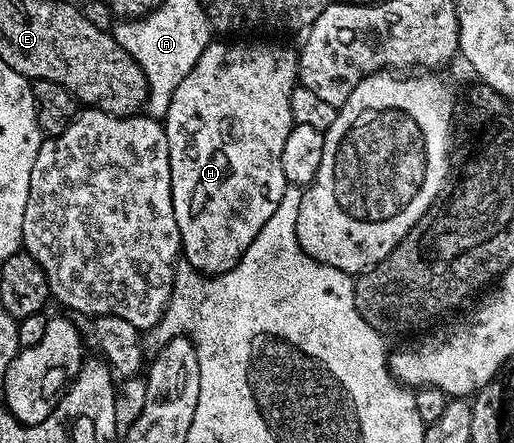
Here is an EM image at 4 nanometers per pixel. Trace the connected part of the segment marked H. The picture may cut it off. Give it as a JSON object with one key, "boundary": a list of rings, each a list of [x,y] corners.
{"boundary":[[[211,42],[199,54],[199,62],[191,66],[191,74],[175,86],[171,106],[164,118],[165,133],[167,134],[167,146],[169,147],[169,161],[171,162],[171,194],[173,195],[173,213],[175,222],[179,226],[181,235],[181,250],[186,263],[193,269],[206,276],[220,276],[221,273],[231,270],[243,258],[247,246],[255,242],[255,234],[263,230],[267,218],[275,214],[275,206],[283,202],[283,194],[287,187],[283,178],[283,142],[287,142],[287,134],[293,129],[291,118],[291,98],[294,88],[298,87],[297,78],[297,57],[298,53],[281,44],[217,44]]]}

